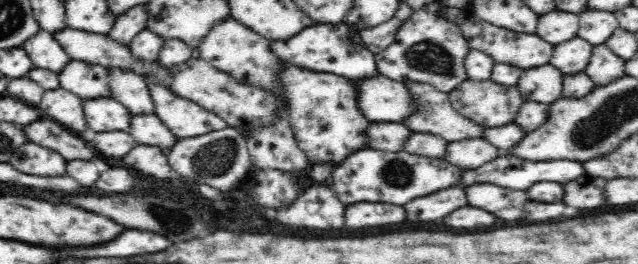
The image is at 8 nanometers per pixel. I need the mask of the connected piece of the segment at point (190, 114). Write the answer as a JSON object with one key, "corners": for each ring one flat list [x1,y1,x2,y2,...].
{"corners":[[145,78,155,113,177,138,196,137,223,130,227,122,214,112,205,110,192,100,172,92,154,78]]}

